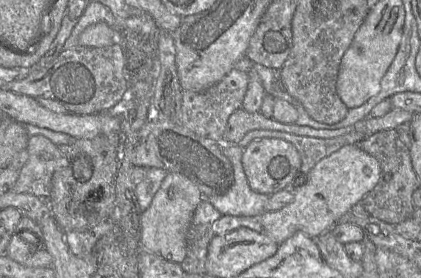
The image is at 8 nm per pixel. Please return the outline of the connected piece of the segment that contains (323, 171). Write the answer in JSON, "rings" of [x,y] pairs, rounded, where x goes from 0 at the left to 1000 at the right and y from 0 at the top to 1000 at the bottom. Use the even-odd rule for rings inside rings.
{"rings":[[[848,518],[815,525],[803,543],[762,572],[736,615],[724,658],[698,673],[698,712],[691,730],[667,755],[629,759],[622,773],[606,777],[606,784],[625,809],[625,835],[660,881],[708,831],[751,860],[762,842],[786,831],[843,734],[857,727],[867,701],[893,669],[903,626],[905,601],[893,568],[862,543]]]}

